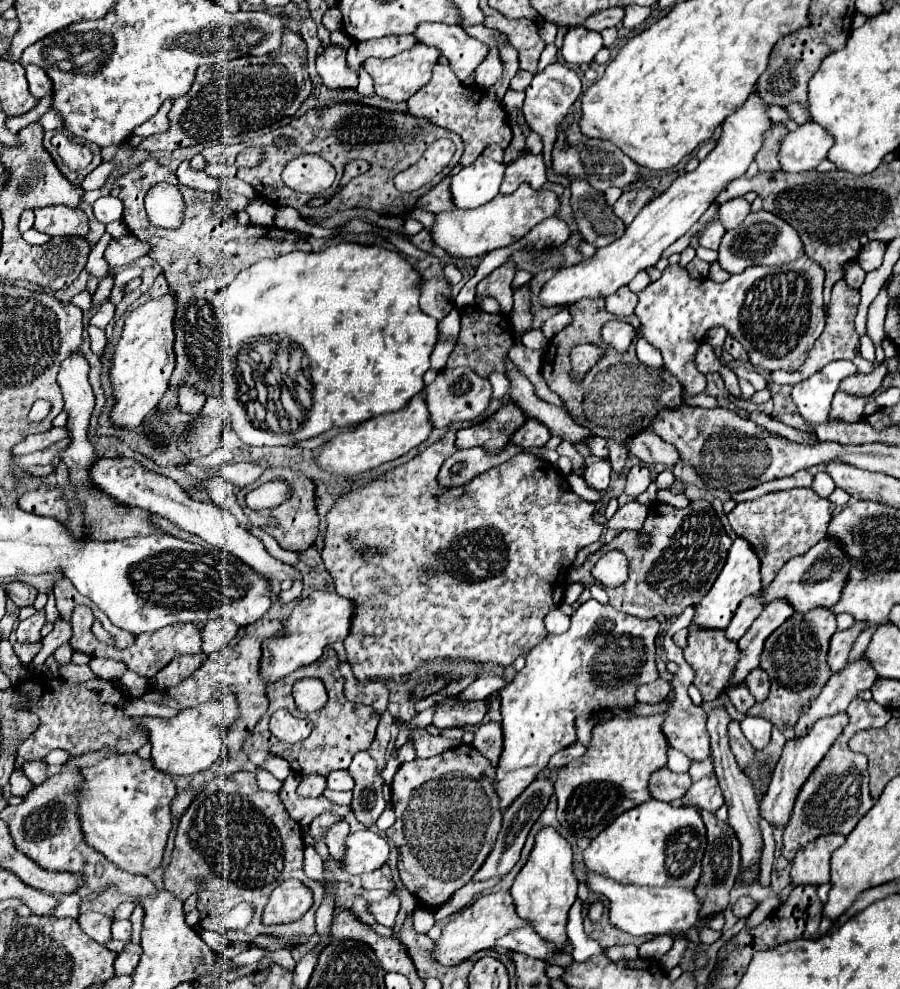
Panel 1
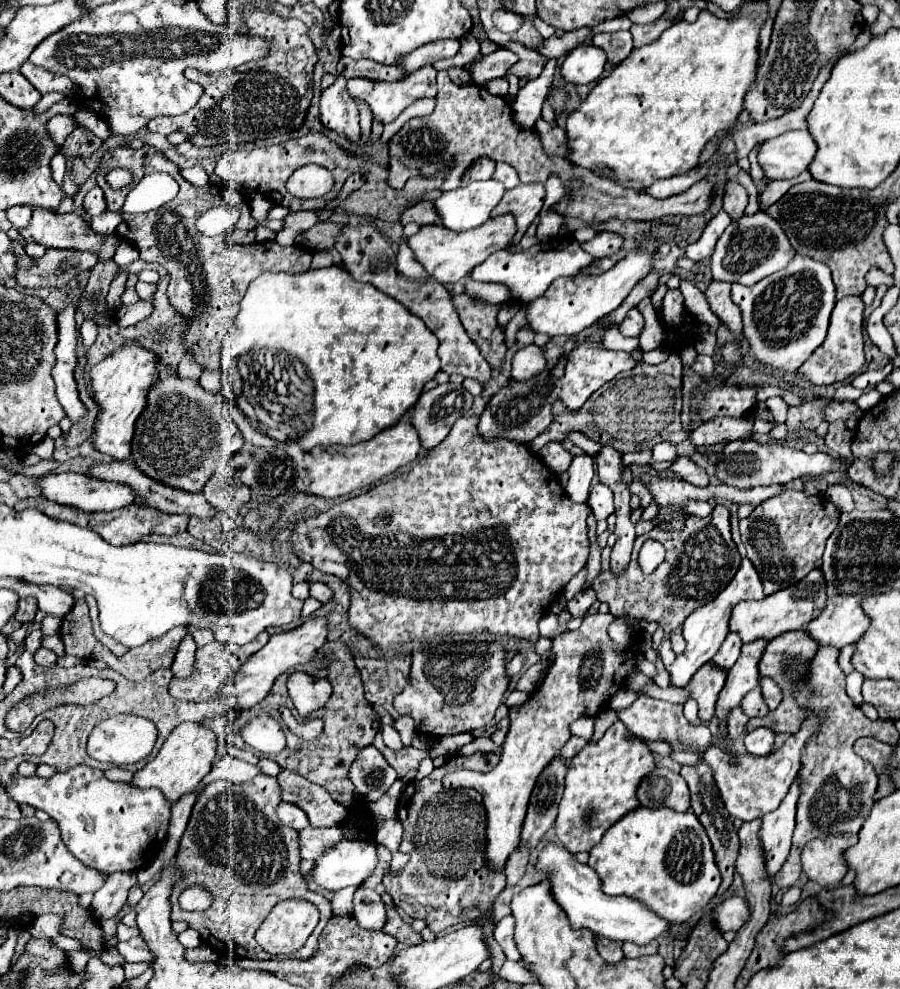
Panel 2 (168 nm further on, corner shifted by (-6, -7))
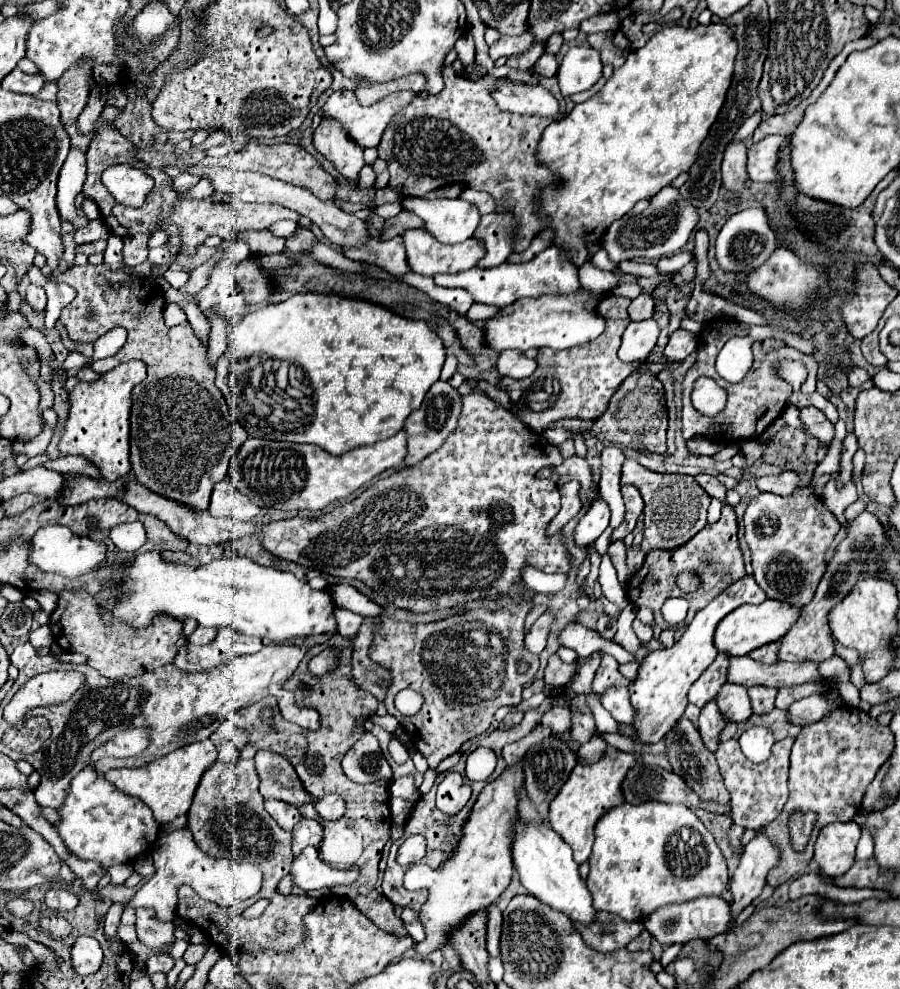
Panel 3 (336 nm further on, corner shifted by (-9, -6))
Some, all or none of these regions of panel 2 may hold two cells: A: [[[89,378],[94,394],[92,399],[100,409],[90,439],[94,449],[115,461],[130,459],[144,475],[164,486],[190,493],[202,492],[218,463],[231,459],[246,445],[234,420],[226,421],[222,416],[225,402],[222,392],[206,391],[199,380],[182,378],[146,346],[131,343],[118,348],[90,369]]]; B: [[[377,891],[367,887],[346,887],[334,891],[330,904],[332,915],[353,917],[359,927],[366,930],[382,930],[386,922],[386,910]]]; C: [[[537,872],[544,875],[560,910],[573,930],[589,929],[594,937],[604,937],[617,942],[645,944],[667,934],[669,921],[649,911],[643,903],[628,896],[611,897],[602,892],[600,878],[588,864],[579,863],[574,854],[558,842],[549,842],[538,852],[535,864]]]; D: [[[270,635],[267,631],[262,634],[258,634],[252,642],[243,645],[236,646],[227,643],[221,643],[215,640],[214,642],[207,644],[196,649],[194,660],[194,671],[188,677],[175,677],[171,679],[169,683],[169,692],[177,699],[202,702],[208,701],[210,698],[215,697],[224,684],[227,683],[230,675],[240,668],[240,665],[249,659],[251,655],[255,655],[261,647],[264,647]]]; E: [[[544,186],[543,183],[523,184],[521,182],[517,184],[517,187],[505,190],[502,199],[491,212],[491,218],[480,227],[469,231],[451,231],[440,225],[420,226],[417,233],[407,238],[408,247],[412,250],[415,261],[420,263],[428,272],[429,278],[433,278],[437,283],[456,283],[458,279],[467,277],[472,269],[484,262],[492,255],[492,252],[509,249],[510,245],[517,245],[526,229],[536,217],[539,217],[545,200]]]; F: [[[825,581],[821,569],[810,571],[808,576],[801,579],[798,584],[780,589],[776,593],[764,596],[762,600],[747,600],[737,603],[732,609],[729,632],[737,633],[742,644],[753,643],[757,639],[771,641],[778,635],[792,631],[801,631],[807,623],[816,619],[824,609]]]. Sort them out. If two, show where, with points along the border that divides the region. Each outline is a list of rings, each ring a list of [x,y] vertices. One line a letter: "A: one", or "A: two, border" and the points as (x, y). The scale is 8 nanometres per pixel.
A: two, border (157, 356), (154, 361), (157, 381), (147, 390), (146, 405), (135, 420), (130, 458)
B: two, border (358, 887), (352, 897), (353, 915)
C: one
D: one
E: two, border (491, 218), (505, 213), (509, 213), (513, 217), (515, 233), (512, 236), (511, 244)
F: one

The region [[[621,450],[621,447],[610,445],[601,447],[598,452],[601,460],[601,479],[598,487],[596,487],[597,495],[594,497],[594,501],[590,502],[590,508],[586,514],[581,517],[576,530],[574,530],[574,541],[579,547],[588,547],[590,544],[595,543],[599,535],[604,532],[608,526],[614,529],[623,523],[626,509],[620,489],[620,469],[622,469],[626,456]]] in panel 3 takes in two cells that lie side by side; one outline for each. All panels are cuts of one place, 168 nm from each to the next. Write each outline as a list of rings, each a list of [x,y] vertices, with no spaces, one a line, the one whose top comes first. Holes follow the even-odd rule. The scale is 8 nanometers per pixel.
[[[610,445],[601,447],[598,452],[601,460],[601,479],[596,490],[597,494],[609,504],[610,526],[613,529],[623,523],[626,511],[620,489],[620,469],[622,469],[626,456],[621,450],[621,447]]]
[[[596,495],[586,514],[581,517],[575,533],[575,542],[579,547],[588,547],[595,543],[599,535],[610,526],[611,509],[601,495]]]

